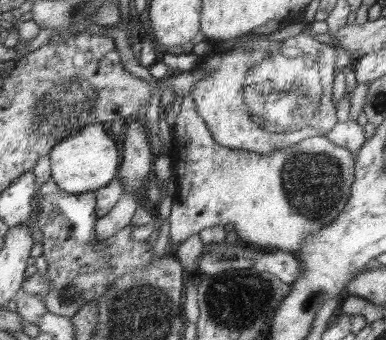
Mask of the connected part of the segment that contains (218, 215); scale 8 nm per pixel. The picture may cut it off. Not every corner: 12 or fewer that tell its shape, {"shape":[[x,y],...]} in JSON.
{"shape":[[184,97],[169,239],[234,224],[298,253],[351,198],[325,135],[272,154],[214,140]]}

